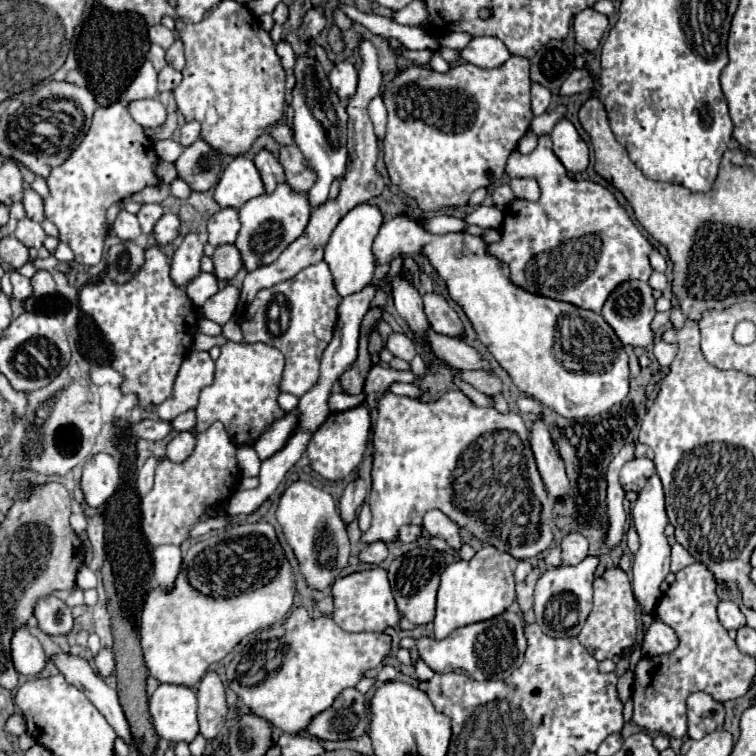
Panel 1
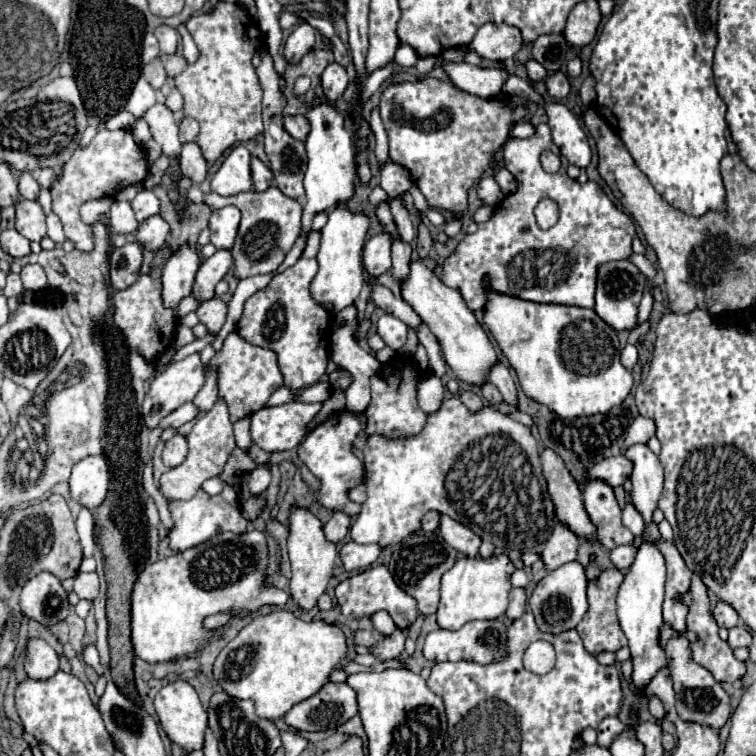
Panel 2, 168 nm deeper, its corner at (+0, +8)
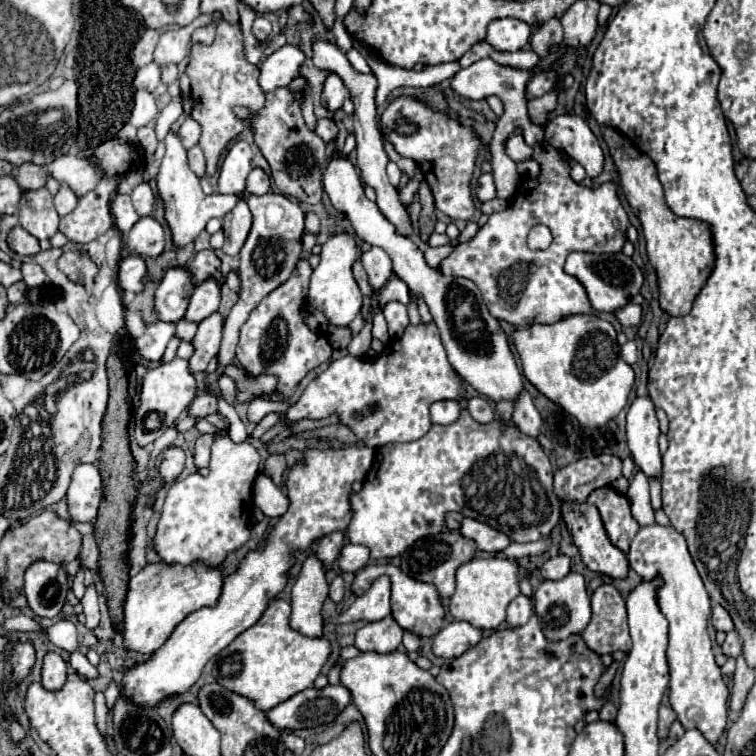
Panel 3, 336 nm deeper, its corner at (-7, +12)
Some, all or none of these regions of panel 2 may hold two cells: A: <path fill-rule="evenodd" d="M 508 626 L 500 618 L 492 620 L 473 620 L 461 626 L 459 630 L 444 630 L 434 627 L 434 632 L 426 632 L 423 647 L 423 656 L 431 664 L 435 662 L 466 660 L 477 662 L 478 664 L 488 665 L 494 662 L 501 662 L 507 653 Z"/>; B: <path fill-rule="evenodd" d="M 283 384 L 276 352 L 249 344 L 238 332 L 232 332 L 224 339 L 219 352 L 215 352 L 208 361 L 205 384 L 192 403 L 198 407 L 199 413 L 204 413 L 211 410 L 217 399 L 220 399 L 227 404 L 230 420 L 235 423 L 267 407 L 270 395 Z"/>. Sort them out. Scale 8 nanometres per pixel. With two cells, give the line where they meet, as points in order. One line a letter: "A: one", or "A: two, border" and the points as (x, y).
A: one
B: two, border (207, 369), (212, 368), (215, 371), (218, 398)

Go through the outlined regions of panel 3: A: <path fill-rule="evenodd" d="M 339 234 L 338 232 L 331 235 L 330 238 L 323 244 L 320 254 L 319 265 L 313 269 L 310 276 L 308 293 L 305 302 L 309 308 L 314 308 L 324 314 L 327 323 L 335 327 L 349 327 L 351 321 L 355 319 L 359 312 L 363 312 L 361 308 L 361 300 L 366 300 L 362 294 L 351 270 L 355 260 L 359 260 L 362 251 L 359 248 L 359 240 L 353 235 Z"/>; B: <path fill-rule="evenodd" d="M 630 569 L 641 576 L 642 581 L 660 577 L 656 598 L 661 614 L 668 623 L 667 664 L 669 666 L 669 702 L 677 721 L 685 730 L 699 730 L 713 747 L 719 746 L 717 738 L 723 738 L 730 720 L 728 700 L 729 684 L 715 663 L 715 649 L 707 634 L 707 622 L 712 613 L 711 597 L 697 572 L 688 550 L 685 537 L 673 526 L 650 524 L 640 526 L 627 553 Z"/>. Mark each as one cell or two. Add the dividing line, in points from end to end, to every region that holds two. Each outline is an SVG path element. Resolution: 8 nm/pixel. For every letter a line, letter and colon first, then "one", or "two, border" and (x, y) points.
A: one
B: one

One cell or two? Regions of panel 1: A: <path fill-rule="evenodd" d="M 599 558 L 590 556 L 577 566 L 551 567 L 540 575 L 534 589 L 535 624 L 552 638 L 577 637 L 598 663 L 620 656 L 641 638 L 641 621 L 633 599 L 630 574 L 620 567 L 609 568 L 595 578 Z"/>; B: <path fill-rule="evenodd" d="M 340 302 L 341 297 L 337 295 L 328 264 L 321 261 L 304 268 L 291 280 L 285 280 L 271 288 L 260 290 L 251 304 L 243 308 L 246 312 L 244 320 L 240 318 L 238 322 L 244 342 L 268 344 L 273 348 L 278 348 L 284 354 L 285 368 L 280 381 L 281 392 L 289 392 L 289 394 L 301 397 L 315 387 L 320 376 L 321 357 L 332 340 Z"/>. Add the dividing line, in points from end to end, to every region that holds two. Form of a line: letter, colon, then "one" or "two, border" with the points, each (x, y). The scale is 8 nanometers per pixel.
A: two, border (595, 578), (592, 581), (592, 606), (577, 633), (577, 637)
B: one

